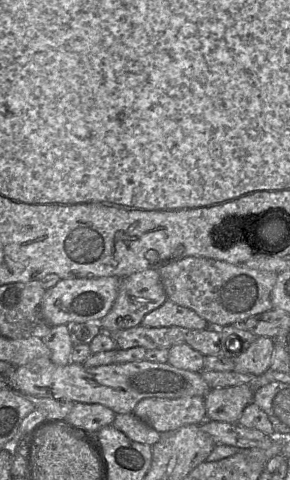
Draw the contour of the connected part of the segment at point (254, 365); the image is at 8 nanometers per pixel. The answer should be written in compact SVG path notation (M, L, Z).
M257 337L245 352L233 358L237 373L260 376L270 369L274 340L270 337Z

